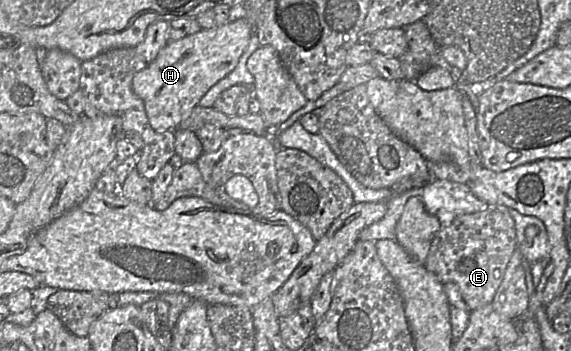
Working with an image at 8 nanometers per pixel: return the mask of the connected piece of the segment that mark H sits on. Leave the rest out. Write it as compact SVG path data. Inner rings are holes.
M241 18L232 22L228 21L220 27L202 29L182 39L168 42L153 62L135 74L132 82L134 93L144 102L145 112L152 128L158 132L176 130L180 123L189 116L192 109L198 105L205 93L236 68L252 34L250 23L247 19Z

